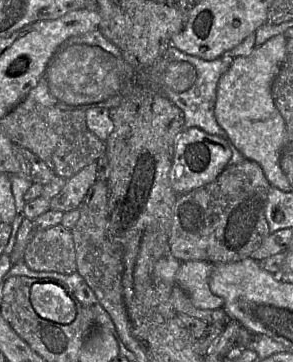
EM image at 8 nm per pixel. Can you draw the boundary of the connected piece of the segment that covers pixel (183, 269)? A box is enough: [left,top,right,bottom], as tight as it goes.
[154,253,224,309]

